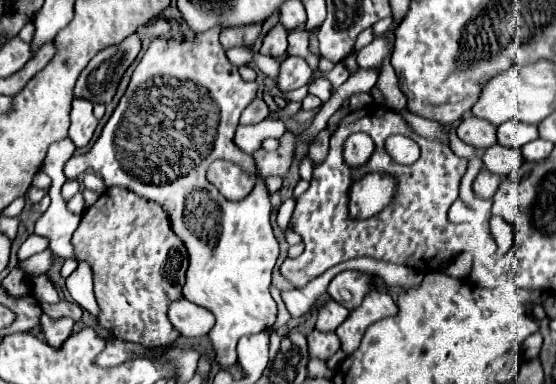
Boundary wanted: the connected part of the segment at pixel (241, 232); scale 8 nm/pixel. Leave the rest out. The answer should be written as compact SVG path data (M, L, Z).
M220 26L196 34L194 40L152 40L150 48L136 66L126 94L120 98L114 114L106 122L100 138L84 156L72 156L64 166L64 176L80 178L89 168L102 174L106 188L124 186L138 196L158 202L170 216L172 230L180 234L190 254L190 266L186 272L184 298L208 308L216 324L208 332L214 362L228 368L236 364L236 344L246 334L258 334L268 330L278 314L278 306L270 296L272 268L278 258L278 242L270 224L270 194L264 184L256 184L256 190L244 202L230 202L220 198L220 192L206 182L206 170L212 160L232 160L244 170L254 172L252 156L246 156L236 144L234 134L242 110L256 98L258 84L240 78L238 68L232 66L218 40Z

